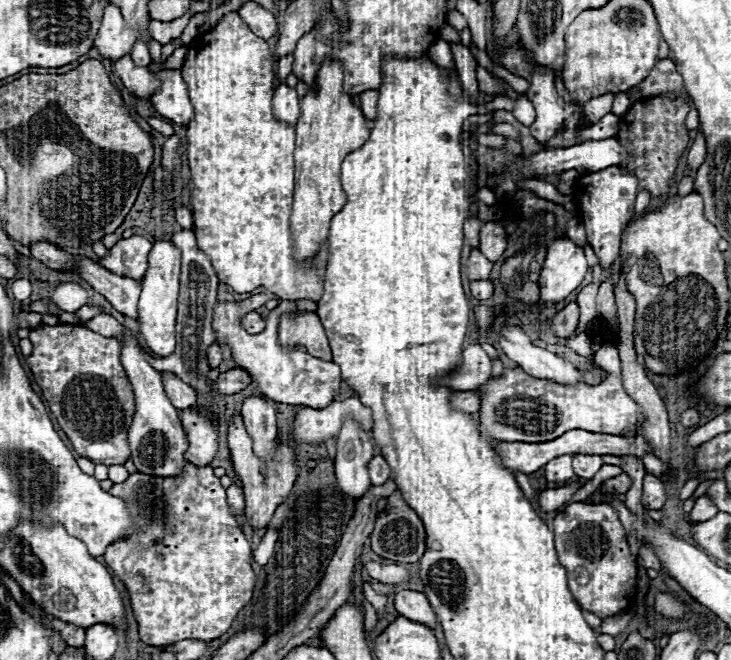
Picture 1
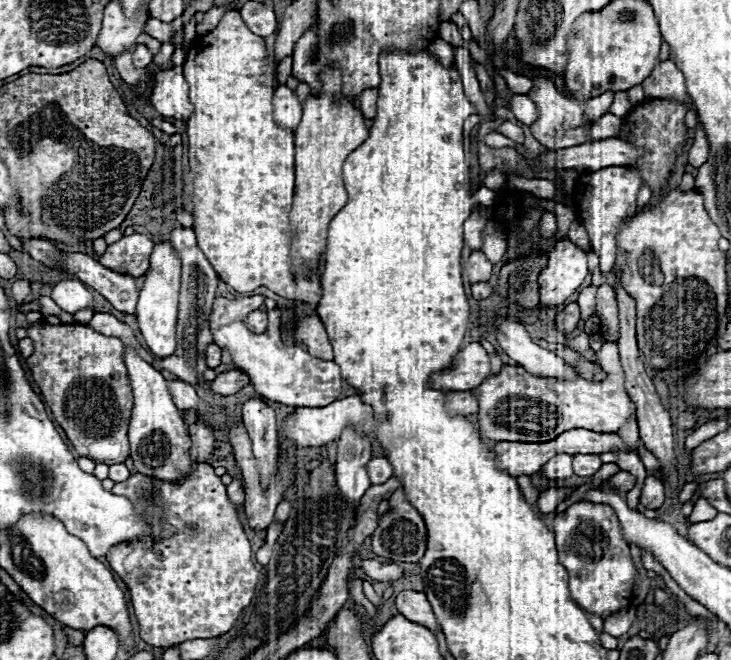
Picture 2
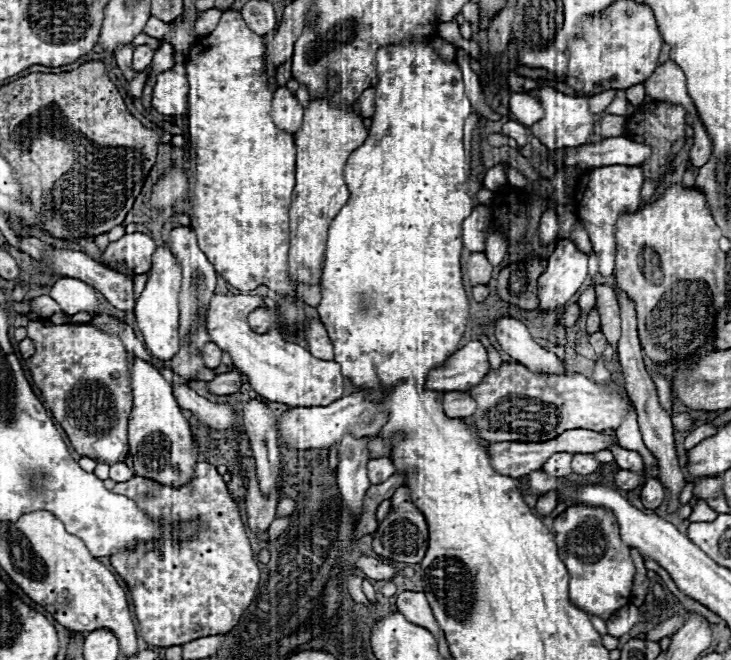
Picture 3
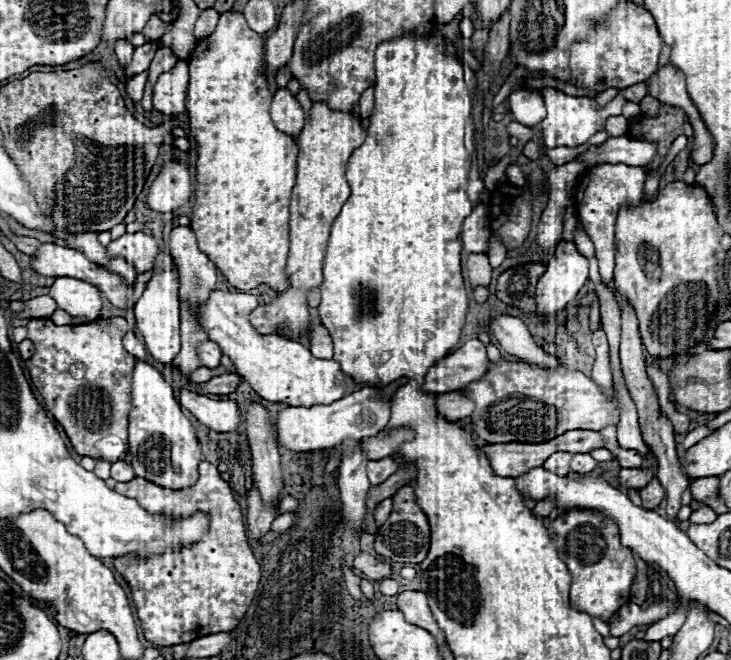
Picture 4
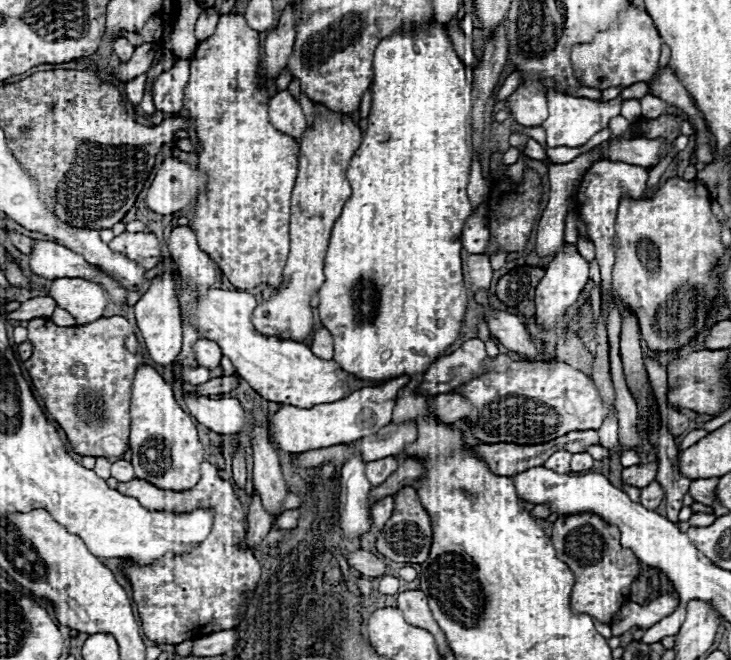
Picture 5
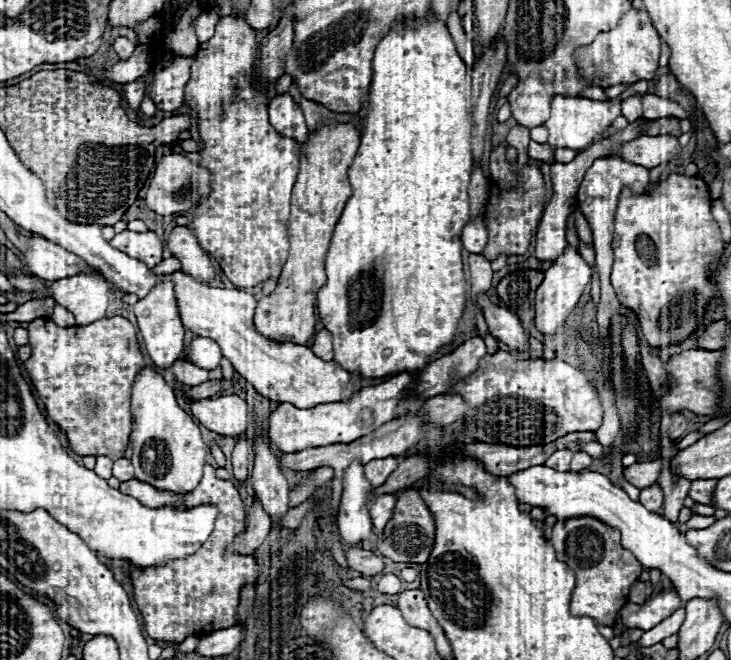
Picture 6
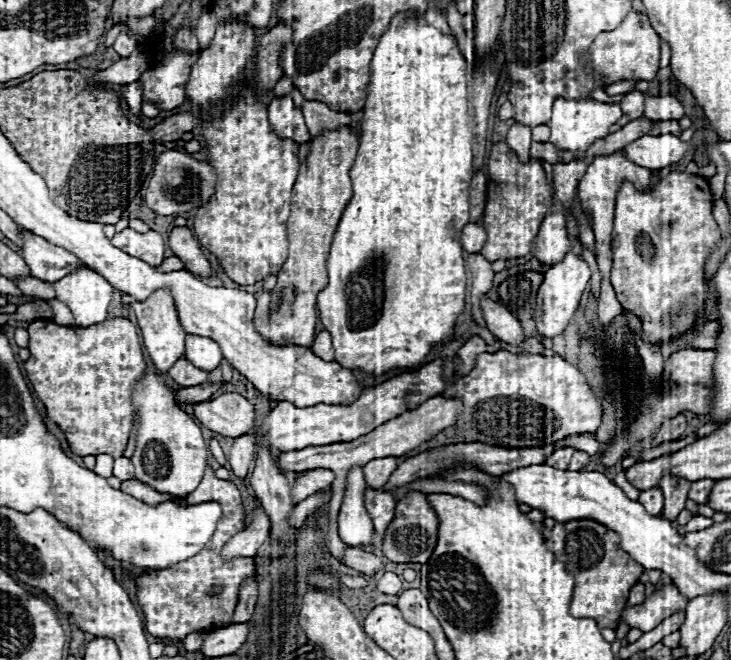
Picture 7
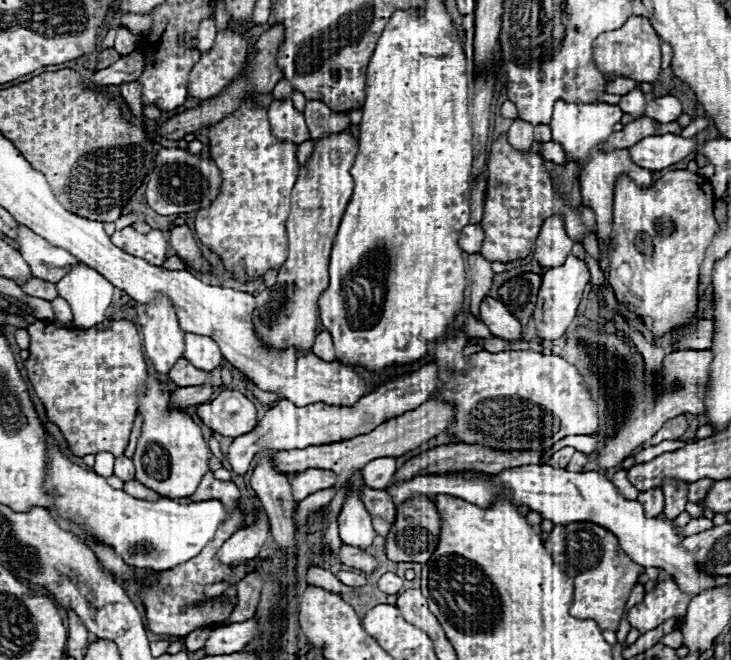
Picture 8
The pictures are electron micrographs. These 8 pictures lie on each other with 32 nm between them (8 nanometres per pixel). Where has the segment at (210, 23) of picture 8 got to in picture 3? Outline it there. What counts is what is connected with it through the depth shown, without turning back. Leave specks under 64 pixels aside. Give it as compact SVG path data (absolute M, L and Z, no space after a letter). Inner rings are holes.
M216 8L204 10L204 12L200 14L200 18L196 20L196 26L194 26L196 36L208 36L208 34L216 28L216 24L218 24L220 16L222 16L222 12L220 12L220 10L216 10Z

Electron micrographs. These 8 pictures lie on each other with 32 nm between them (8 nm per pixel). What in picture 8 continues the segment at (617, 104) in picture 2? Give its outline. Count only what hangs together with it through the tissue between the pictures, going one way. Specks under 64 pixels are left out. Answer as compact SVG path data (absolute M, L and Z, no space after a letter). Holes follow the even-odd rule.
M564 100L556 102L554 114L550 120L552 128L552 142L562 144L562 148L570 154L570 158L578 164L584 164L584 172L580 172L580 190L582 190L582 204L590 206L596 214L596 226L598 226L598 244L600 244L600 268L604 276L608 276L608 260L606 260L606 246L610 236L610 222L612 222L612 194L614 184L620 174L628 174L632 180L638 182L638 186L650 186L652 184L652 172L636 166L628 154L628 148L620 150L602 150L600 144L608 142L610 134L614 132L614 124L620 122L622 110L616 104L568 104Z

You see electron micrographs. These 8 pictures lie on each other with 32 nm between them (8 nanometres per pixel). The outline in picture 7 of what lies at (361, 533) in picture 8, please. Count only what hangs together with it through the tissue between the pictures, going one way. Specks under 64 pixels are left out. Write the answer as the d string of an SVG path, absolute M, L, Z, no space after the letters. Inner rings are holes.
M352 468L346 478L346 494L338 516L340 538L346 546L366 546L372 542L374 528L370 514L364 508L366 488L362 468Z

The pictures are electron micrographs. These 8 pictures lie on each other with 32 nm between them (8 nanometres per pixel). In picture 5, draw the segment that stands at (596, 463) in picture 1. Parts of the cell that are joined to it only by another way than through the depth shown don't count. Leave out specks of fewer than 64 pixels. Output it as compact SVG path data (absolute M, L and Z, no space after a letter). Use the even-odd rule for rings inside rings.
M578 452L572 456L572 472L586 472L594 464L594 458L586 452Z

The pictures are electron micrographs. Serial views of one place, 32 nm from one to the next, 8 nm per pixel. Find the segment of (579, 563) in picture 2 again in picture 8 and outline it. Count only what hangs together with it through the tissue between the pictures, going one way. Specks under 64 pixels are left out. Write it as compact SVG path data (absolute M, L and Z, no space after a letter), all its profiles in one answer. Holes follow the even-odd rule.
M592 522L554 526L554 530L546 540L546 546L552 552L554 562L566 564L568 574L572 574L574 602L570 606L570 614L580 620L596 620L600 630L616 632L624 614L624 604L628 600L628 594L638 584L640 570L644 572L644 568L632 562L622 552L622 548L618 546L618 538L612 532Z

